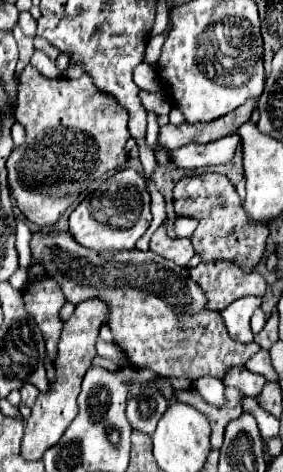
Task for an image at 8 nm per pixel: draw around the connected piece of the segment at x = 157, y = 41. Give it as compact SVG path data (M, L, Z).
M169 17L168 26L163 33L155 36L150 35L150 38L148 39L147 42L143 62L153 65L158 61L161 54L161 49L168 37L170 29L171 29L171 19Z

